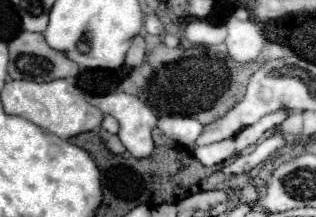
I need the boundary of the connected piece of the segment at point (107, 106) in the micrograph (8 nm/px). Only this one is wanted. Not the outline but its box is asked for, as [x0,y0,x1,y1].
[90,94,158,158]

